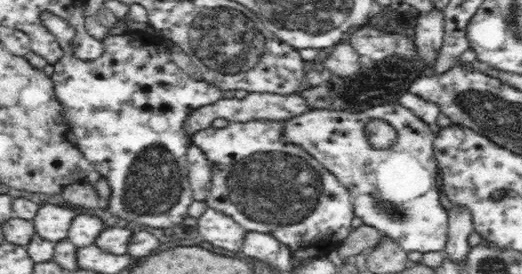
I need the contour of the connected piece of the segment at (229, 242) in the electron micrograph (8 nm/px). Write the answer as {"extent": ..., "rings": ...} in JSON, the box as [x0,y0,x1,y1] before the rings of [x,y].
{"extent":[192,207,247,251],"rings":[[[209,207],[194,221],[192,227],[200,229],[200,235],[212,245],[226,251],[240,251],[247,231],[230,216]]]}

